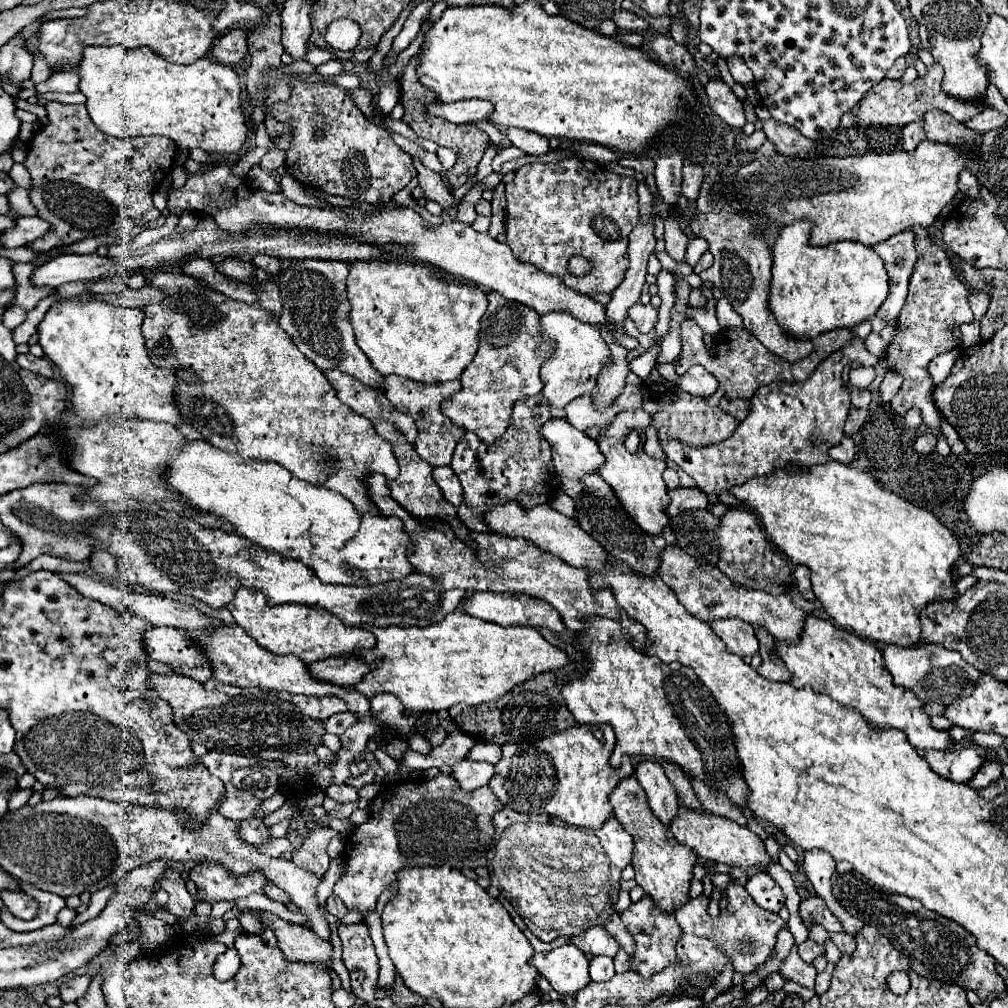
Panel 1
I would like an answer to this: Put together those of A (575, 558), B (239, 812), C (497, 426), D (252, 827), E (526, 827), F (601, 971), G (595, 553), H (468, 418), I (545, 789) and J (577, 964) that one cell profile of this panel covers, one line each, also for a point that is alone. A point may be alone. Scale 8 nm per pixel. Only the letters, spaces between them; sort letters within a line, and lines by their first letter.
A G
B
C H
D
E
F
I
J

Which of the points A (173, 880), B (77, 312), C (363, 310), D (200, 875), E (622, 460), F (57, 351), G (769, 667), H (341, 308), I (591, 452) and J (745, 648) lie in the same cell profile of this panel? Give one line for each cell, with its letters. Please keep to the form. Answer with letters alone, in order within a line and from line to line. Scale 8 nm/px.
A
B F
C
D
E
G
H
I
J

